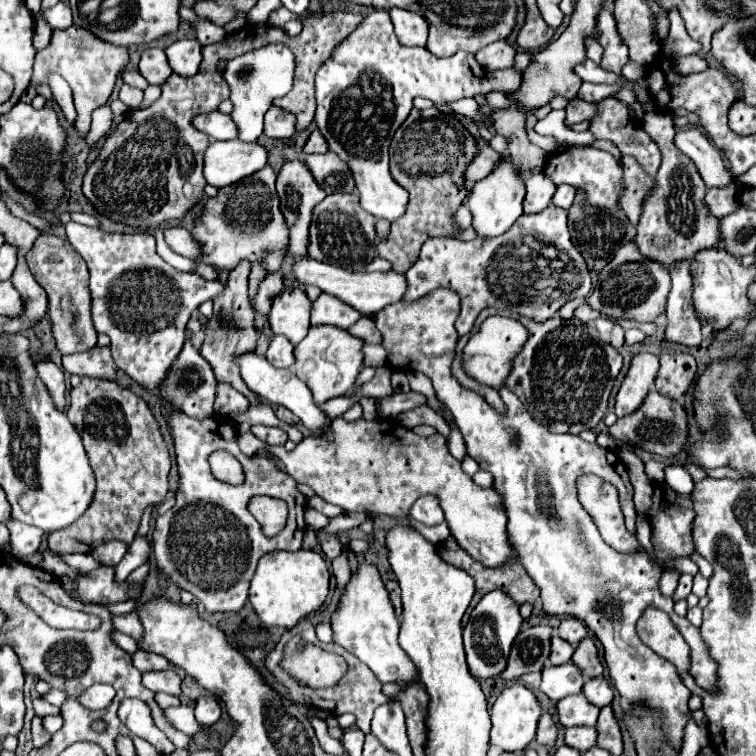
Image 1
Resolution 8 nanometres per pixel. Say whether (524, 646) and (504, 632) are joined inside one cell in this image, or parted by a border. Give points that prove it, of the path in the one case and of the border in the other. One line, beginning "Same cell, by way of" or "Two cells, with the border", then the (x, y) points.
Two cells, with the border (500, 679), (500, 674), (502, 674), (502, 672), (505, 670), (512, 644), (515, 642), (516, 636), (521, 632), (521, 629), (525, 626)

